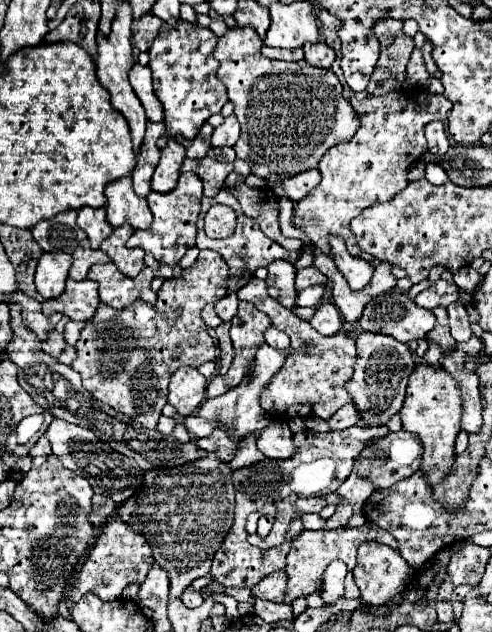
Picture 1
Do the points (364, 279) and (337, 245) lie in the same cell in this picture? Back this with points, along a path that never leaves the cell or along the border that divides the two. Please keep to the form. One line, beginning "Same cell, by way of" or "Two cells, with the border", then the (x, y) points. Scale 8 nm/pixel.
Same cell, by way of (358, 269)

